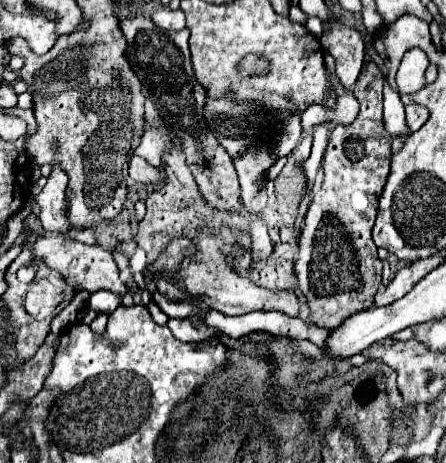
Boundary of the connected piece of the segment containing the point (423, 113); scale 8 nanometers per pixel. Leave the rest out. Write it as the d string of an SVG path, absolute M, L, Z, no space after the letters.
M411 104L405 110L407 110L407 124L413 132L419 130L427 122L427 108L423 108L419 104Z

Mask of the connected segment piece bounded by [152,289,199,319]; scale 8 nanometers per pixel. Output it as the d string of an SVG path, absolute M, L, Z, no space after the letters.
M157 289L152 294L152 299L158 304L161 310L170 318L186 318L193 313L199 314L197 306L186 302L171 302L167 300L164 294L161 294Z

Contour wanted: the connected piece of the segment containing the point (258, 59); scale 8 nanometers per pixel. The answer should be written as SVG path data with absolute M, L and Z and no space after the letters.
M247 54L239 64L237 64L237 72L239 76L265 76L269 70L269 60L257 54Z

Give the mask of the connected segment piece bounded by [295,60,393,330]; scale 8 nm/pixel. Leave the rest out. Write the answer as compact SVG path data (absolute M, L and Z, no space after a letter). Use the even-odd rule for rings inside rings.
M367 60L363 64L363 72L353 88L353 96L359 102L357 118L343 126L335 126L325 148L323 156L323 184L315 192L313 202L305 216L305 226L299 236L299 258L295 260L295 274L299 278L299 288L309 300L311 316L309 322L331 330L339 326L347 316L367 310L373 304L373 296L381 284L381 260L377 256L377 246L371 240L371 228L377 218L379 196L385 188L385 180L389 176L389 162L391 162L391 136L383 128L383 72L381 68ZM323 226L341 226L343 230L323 230Z

